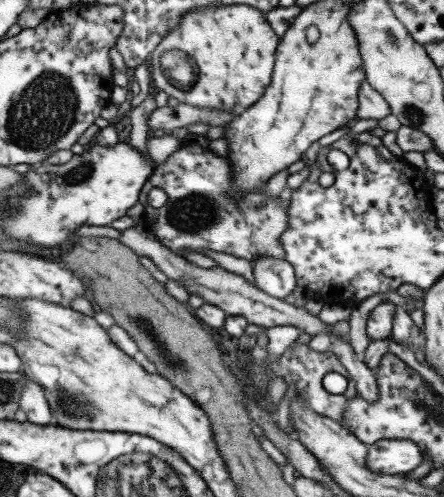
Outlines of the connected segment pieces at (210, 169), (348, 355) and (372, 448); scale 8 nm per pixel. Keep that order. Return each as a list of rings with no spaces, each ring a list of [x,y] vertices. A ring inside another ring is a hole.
[[[186,143],[163,164],[154,168],[150,179],[141,189],[139,202],[144,206],[145,226],[165,248],[184,260],[186,254],[201,254],[203,250],[229,254],[251,264],[263,257],[285,260],[286,252],[280,243],[280,236],[288,230],[288,206],[284,206],[278,197],[267,194],[265,187],[255,192],[237,194],[233,190],[234,176],[235,170],[232,169],[231,160],[216,156],[202,146],[190,146],[190,143]],[[153,188],[162,189],[168,195],[167,203],[160,208],[148,204],[148,194]]]
[[[331,338],[331,350],[338,355],[338,359],[355,380],[355,388],[360,397],[369,402],[376,402],[381,398],[374,372],[364,363],[361,356],[356,354],[348,341]]]
[[[383,438],[368,446],[366,463],[370,471],[397,475],[418,468],[422,459],[420,447],[411,440]]]

